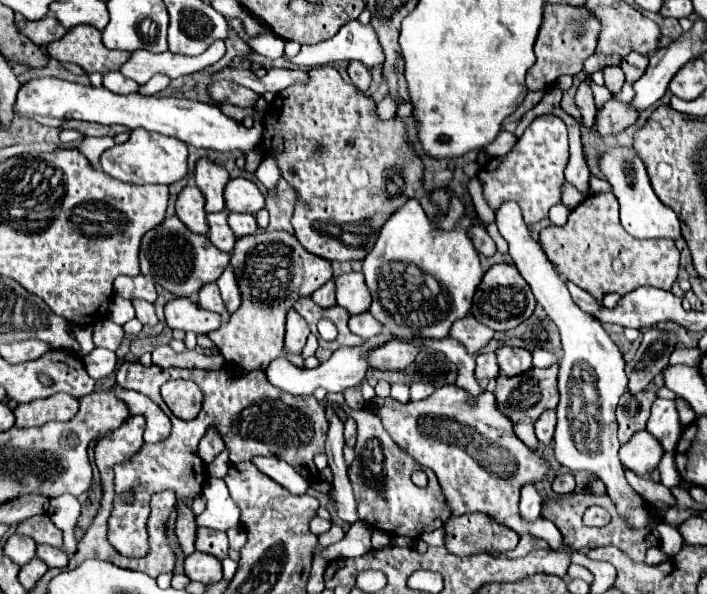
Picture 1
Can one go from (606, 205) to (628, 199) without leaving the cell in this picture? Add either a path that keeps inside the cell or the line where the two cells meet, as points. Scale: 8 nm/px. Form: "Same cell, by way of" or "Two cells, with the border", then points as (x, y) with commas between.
Two cells, with the border (611, 192), (619, 203), (621, 226), (632, 237), (640, 238), (641, 240), (671, 239), (675, 241)

